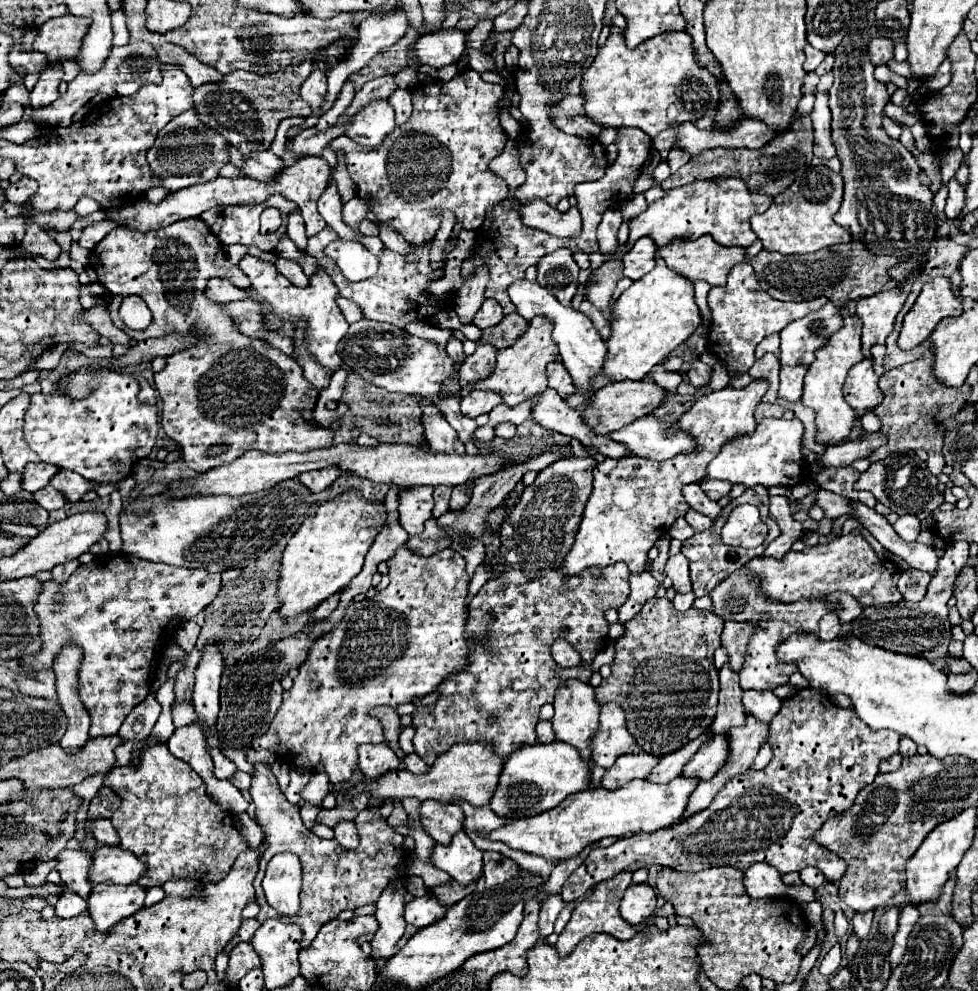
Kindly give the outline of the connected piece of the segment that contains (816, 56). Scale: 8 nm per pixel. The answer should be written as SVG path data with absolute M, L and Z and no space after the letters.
M807 44L807 46L805 46L805 56L807 56L807 60L805 60L803 68L805 68L807 72L811 72L811 70L815 70L815 68L825 60L827 52L821 52L821 50L813 48L811 44Z

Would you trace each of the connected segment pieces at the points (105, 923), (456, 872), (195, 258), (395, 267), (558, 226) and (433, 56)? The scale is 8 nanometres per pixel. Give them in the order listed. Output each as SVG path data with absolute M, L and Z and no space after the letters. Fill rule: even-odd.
M99 884L93 886L87 904L95 928L105 934L115 924L141 910L143 900L145 900L145 888L139 884L127 884L127 886Z
M459 832L449 846L437 844L433 850L433 866L447 872L461 886L477 882L483 874L481 850L471 842L465 832Z
M201 218L179 220L163 230L150 230L144 233L118 226L93 248L91 268L97 272L99 282L113 296L111 304L107 306L113 324L123 332L127 332L131 338L147 340L155 336L167 336L167 334L197 332L199 342L207 342L207 344L199 344L199 348L183 348L181 352L167 356L165 368L155 374L155 388L163 400L161 426L165 434L173 438L181 448L183 446L209 448L221 442L221 446L227 446L227 450L219 454L217 460L205 460L207 464L219 466L219 464L233 462L247 450L281 454L289 450L309 452L315 448L329 448L333 444L333 430L321 428L317 422L313 422L317 390L303 378L303 368L297 364L297 360L275 350L265 340L253 340L239 334L233 328L231 318L215 302L205 298L203 290L207 286L207 280L213 276L227 278L237 288L249 288L249 280L235 264L227 260L223 244L215 234L211 234L211 228ZM127 294L141 296L147 302L149 310L153 312L153 322L147 330L141 330L141 332L131 330L119 320L117 310L119 310L121 298L125 298Z
M429 244L413 248L413 252L409 256L401 256L397 252L385 250L379 256L380 258L381 266L379 266L379 272L375 274L375 278L367 278L363 282L349 282L341 272L333 278L339 288L339 296L353 300L363 310L365 318L389 322L397 328L405 328L409 322L427 320L437 310L443 310L449 306L451 294L445 294L439 298L427 290L427 282L431 278L443 276L443 272L437 272L429 266Z
M535 202L535 204L525 204L521 208L521 216L523 222L527 222L531 228L549 232L559 238L573 238L581 234L581 214L577 206L571 206L567 212L559 212L549 204Z
M451 28L421 34L413 42L413 50L421 66L427 64L433 68L441 68L445 64L459 60L459 56L463 54L463 44L465 44L465 32L461 32L459 28Z

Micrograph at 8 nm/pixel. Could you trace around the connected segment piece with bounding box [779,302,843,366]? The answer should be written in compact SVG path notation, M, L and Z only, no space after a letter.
M831 302L819 310L787 324L781 330L781 364L787 366L811 366L815 352L827 344L827 340L843 326L839 308Z

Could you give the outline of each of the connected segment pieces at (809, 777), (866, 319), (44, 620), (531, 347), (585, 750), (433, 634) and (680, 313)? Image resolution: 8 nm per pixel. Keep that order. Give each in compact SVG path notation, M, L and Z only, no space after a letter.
M803 688L783 700L779 716L775 716L775 720L771 720L769 724L767 742L773 750L773 760L763 770L747 770L745 774L731 778L719 790L719 796L713 798L709 808L683 818L671 828L661 828L651 834L639 832L631 838L619 838L613 846L593 848L585 862L567 878L561 896L565 902L579 900L589 888L629 868L633 862L641 862L643 866L659 864L683 872L699 872L711 866L737 866L739 870L747 870L755 862L767 862L781 874L799 872L805 866L817 866L825 874L825 878L829 878L829 882L839 882L847 870L845 860L825 846L817 844L813 840L813 834L823 826L827 818L851 808L857 792L863 786L871 784L871 780L879 774L879 762L899 752L899 738L901 736L891 730L875 732L867 728L859 720L859 716L855 716L853 708L845 710L813 688Z
M893 288L879 292L867 300L857 302L857 318L863 322L863 354L869 356L869 350L875 344L885 344L885 338L893 332L895 318L903 308L909 290Z
M97 556L91 564L81 564L67 582L49 580L41 584L39 598L35 602L35 614L41 628L41 648L37 654L21 656L19 664L29 670L53 668L55 656L65 644L77 644L83 650L79 666L79 698L91 716L89 736L117 734L127 714L145 700L157 666L161 662L161 650L173 638L173 632L181 620L191 620L203 608L207 608L221 590L221 574L211 574L203 568L189 570L167 564L153 564L133 556Z
M537 316L529 322L527 330L517 338L517 342L513 346L497 350L497 364L495 364L495 370L491 372L491 376L477 380L471 386L469 384L463 386L461 396L467 396L469 390L491 390L491 392L501 394L503 404L517 406L547 388L545 366L555 360L557 352L559 352L559 348L555 348L555 342L551 340L551 322Z
M567 680L567 684L559 686L559 692L555 696L553 706L555 706L555 716L553 716L551 724L555 730L555 738L559 742L567 742L567 744L575 746L579 750L579 754L583 756L583 760L593 764L591 740L599 728L599 704L595 702L593 688L585 682L579 682L579 680Z
M405 544L401 548L397 548L395 556L387 560L387 566L389 566L389 586L381 592L375 594L375 598L365 598L361 602L351 602L351 610L347 610L347 614L343 616L343 620L329 632L325 632L323 636L315 638L311 648L309 648L309 654L307 654L307 660L299 666L299 676L295 678L293 682L293 688L291 690L285 690L283 692L283 704L281 708L277 710L273 722L269 724L269 730L265 736L261 736L253 748L255 750L269 750L273 754L277 754L279 758L283 758L283 762L287 764L295 764L295 760L299 760L299 768L305 766L305 770L309 772L327 772L331 784L339 784L339 782L347 782L351 780L351 776L355 774L357 770L357 748L361 744L367 744L367 742L384 742L385 738L383 731L381 731L381 724L375 716L371 716L371 710L377 708L377 706L389 706L389 708L397 708L399 704L409 704L409 702L415 702L415 700L421 700L425 694L431 694L449 674L457 672L463 662L467 662L467 642L465 642L465 622L467 622L467 616L465 616L465 596L467 596L467 584L469 584L469 578L465 574L465 560L459 552L447 548L447 550L441 550L441 552L435 552L433 556L425 558L413 550L409 550Z
M657 258L657 266L617 298L609 322L611 334L605 340L607 356L601 372L611 380L643 380L653 366L661 364L671 350L693 334L701 316L693 300L693 284Z

